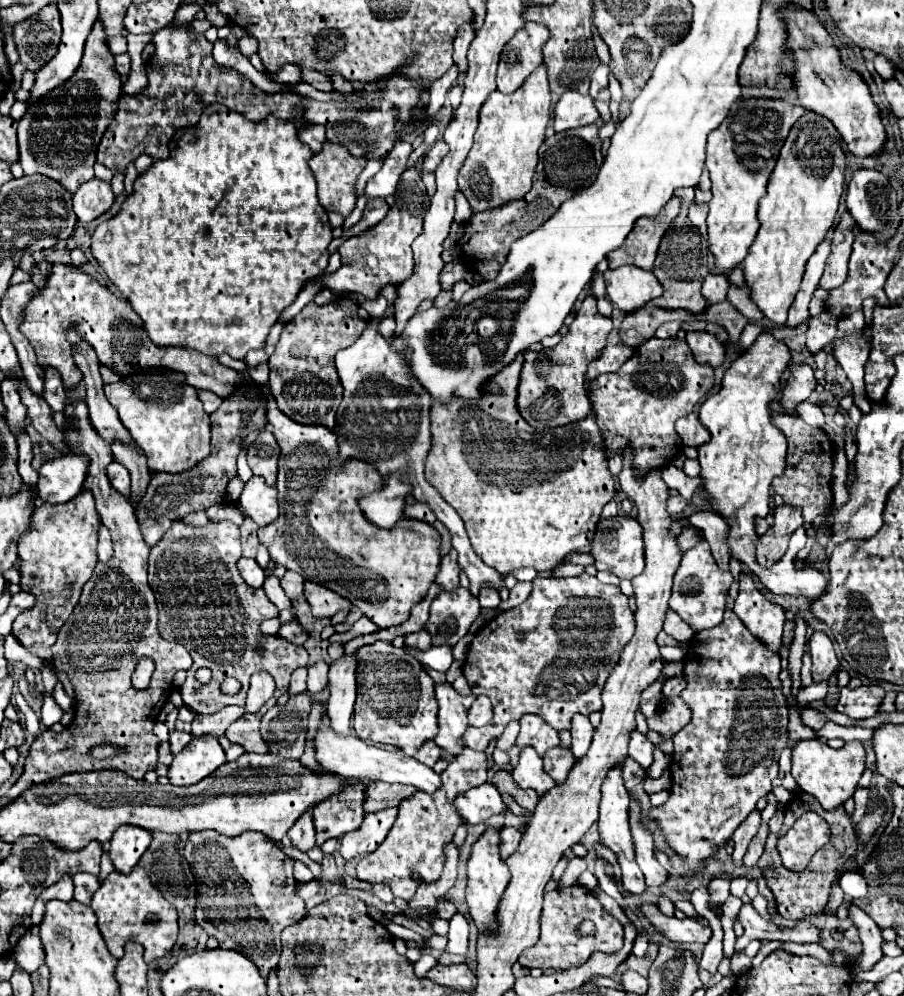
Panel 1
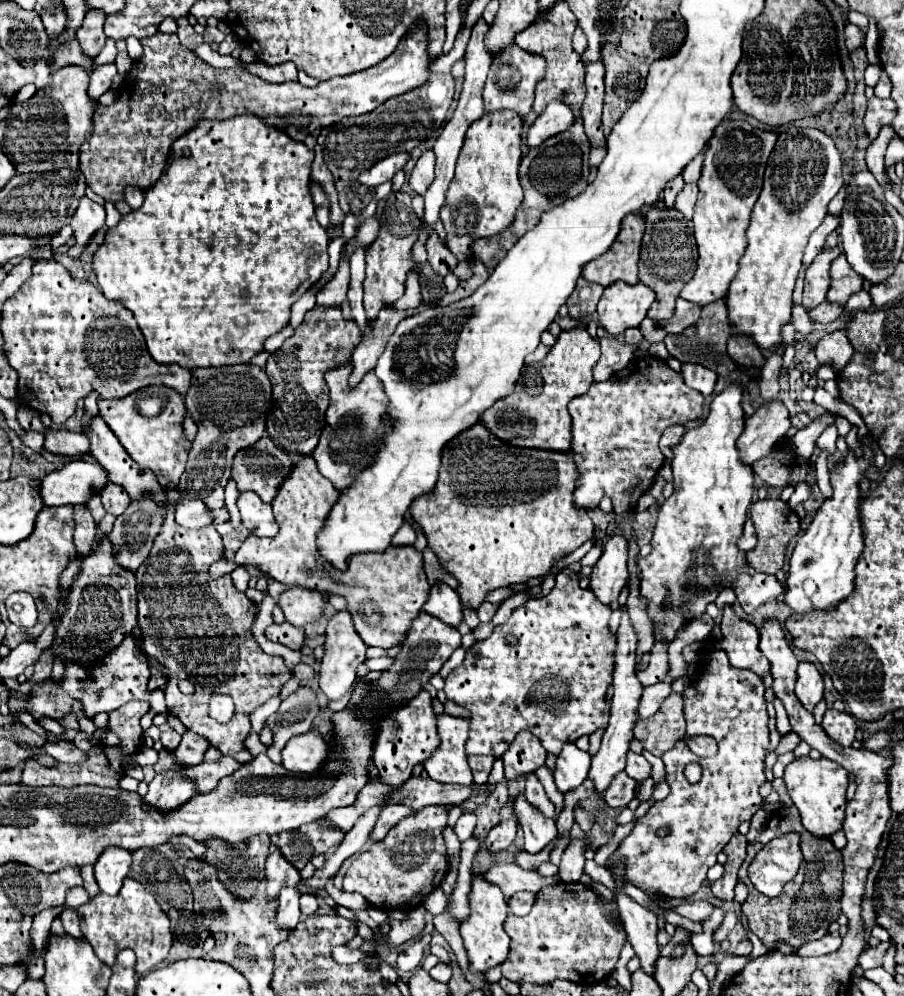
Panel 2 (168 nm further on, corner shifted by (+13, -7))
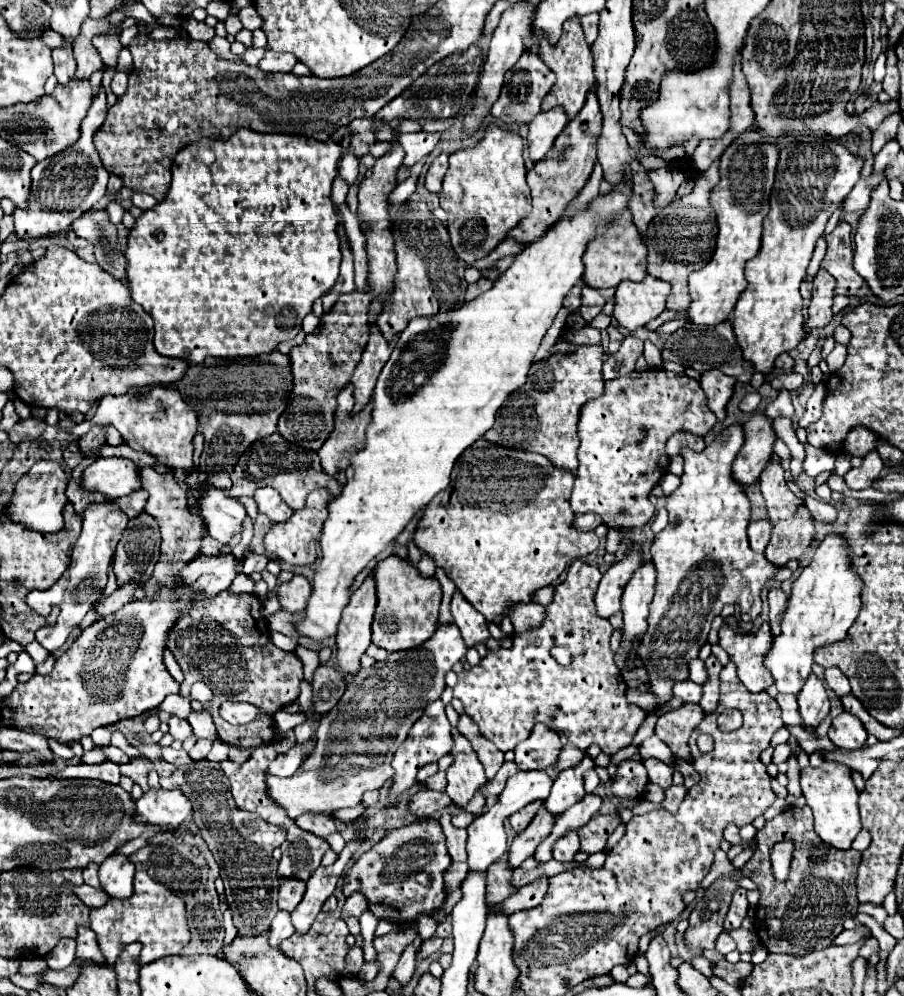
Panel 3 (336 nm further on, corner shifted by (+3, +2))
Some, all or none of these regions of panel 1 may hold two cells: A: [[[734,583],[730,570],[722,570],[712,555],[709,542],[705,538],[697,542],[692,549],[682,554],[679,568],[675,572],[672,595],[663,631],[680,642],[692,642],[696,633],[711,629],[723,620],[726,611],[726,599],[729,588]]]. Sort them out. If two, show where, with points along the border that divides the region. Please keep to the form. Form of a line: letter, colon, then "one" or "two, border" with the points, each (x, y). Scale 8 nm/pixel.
A: two, border (670, 610), (683, 621), (695, 633)

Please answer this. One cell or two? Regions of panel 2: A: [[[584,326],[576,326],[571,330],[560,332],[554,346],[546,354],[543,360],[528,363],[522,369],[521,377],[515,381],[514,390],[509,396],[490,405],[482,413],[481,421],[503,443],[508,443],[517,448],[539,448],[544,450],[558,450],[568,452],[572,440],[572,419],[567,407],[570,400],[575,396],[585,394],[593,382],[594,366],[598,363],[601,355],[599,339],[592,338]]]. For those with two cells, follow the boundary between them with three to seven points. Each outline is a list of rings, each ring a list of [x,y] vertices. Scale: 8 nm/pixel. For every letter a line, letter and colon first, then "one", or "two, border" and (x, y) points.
A: one

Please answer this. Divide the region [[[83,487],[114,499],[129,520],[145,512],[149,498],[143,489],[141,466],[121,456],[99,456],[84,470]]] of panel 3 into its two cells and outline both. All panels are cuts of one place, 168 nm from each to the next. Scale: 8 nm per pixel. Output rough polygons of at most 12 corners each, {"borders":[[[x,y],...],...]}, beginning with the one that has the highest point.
{"borders":[[[101,457],[83,487],[117,500],[143,489],[141,466]],[[142,489],[115,502],[129,520],[145,512],[149,494]]]}

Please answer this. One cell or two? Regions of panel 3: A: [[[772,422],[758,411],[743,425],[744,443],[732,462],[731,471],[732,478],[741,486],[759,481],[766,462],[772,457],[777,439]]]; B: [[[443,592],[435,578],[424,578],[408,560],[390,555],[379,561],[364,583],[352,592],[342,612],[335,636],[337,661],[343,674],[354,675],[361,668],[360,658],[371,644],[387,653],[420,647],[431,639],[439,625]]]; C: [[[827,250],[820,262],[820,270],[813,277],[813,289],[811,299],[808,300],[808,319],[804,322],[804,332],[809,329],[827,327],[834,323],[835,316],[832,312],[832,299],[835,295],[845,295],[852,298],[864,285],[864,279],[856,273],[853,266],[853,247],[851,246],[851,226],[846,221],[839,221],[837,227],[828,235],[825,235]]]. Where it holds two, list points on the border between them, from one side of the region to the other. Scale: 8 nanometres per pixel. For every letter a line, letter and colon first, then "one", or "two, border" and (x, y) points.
A: one
B: two, border (373, 572), (372, 575), (376, 587), (376, 605), (370, 627), (370, 640), (372, 643)
C: two, border (820, 270), (825, 270), (835, 280), (833, 286), (835, 294)

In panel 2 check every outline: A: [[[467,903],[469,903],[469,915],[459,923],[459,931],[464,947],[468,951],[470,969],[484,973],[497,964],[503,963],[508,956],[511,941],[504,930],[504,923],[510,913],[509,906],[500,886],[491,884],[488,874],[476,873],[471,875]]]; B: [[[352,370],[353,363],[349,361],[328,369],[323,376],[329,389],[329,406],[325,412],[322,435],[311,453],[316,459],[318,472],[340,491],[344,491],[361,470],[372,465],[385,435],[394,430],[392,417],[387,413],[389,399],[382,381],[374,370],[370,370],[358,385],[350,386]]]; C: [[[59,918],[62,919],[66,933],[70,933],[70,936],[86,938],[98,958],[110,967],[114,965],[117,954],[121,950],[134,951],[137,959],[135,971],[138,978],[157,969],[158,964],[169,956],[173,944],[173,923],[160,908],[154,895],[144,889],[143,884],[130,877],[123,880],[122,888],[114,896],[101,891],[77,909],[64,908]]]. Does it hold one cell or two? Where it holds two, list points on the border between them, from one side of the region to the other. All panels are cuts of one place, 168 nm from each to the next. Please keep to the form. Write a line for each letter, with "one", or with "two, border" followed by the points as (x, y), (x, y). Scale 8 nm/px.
A: one
B: one
C: two, border (77, 909), (80, 920), (79, 930), (83, 936)

